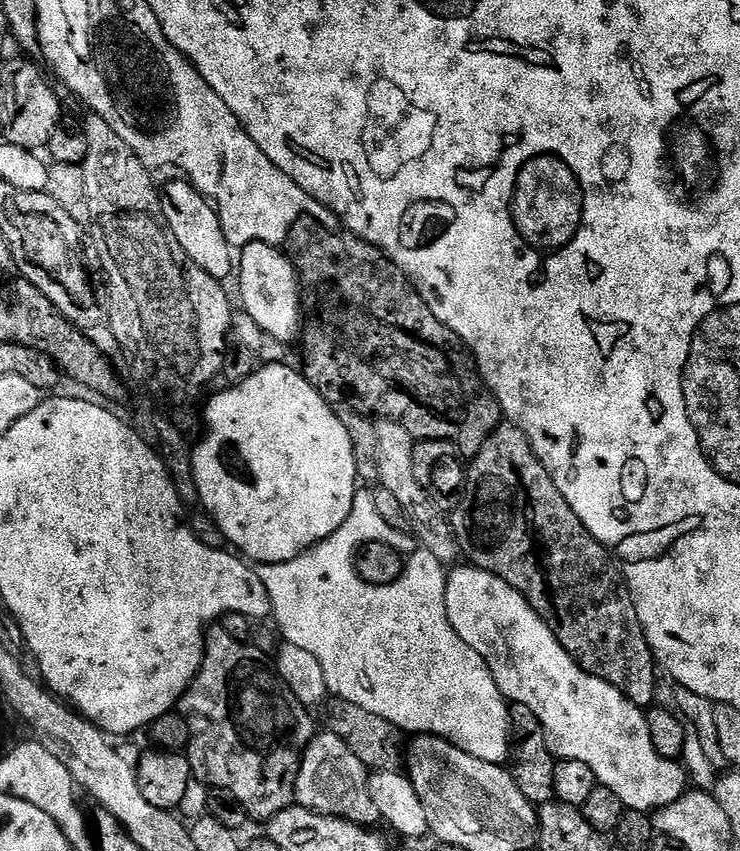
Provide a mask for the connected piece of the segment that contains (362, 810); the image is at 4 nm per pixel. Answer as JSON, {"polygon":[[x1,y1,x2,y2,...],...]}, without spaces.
{"polygon":[[327,730,317,731,300,760,295,803,323,816,337,816,365,826,379,825,378,806,374,806,374,798,370,798,368,789,369,775,369,769,342,738]]}

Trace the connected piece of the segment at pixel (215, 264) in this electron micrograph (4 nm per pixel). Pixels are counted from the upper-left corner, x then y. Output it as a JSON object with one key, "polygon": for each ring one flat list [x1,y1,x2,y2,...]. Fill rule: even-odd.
{"polygon":[[176,179,180,180,172,180,168,184,168,196,166,192,164,206,166,222,170,226,170,230,174,230,174,238,178,238,178,246,182,246,182,250,186,250,186,254,191,260,198,266,202,266,202,270,206,270,206,274,210,274,215,280,227,281,227,276,231,272,233,275,234,272,234,252,224,237,224,227,220,224,220,215,216,213,216,209,210,203,208,197,202,195,196,187,188,183,187,179]]}

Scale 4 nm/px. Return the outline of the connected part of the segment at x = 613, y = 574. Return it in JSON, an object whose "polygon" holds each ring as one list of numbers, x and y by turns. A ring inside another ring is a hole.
{"polygon":[[511,422,501,423,500,427,495,428,490,434,490,438,486,438,482,450,478,450,478,454,471,457,466,468,466,487,456,506,457,508,450,512,450,519,463,559,471,567,486,570,490,574,502,578,502,582,514,586,514,590,518,590,518,594,522,594,529,606,544,619,546,626,550,626,550,630,558,638,558,642,572,655,574,662,578,662,578,666,582,670,586,670,591,676,597,676,606,682,610,682,610,686,617,688,637,708,647,709,653,703,651,700,656,696,656,672,658,673,658,668,654,663,646,634,642,630,642,622,638,622,638,610,632,601,632,595,624,580,623,571,618,567,612,553,600,545,598,538,594,538,594,534,590,534,590,530,586,530,586,526,582,526,582,518,578,518,578,514,574,514,574,510,570,510,570,502,566,502,566,498,562,498,562,490,558,490,558,486,554,486,554,478,550,478,550,474,534,454,532,443,515,424]]}

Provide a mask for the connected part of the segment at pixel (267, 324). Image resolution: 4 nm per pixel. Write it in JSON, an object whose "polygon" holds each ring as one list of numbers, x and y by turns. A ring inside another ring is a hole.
{"polygon":[[262,242,247,244,238,256,240,300,243,311,254,318,265,336,291,342,302,332,302,293,292,261,279,247]]}

